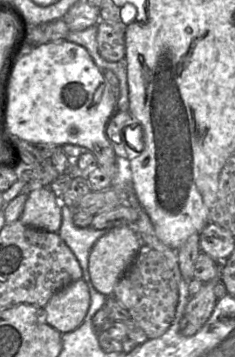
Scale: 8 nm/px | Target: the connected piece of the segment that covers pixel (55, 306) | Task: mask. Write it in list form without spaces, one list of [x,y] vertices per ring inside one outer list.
[[[83,279],[67,285],[44,307],[48,324],[61,334],[74,331],[83,323],[90,300],[90,292]]]

